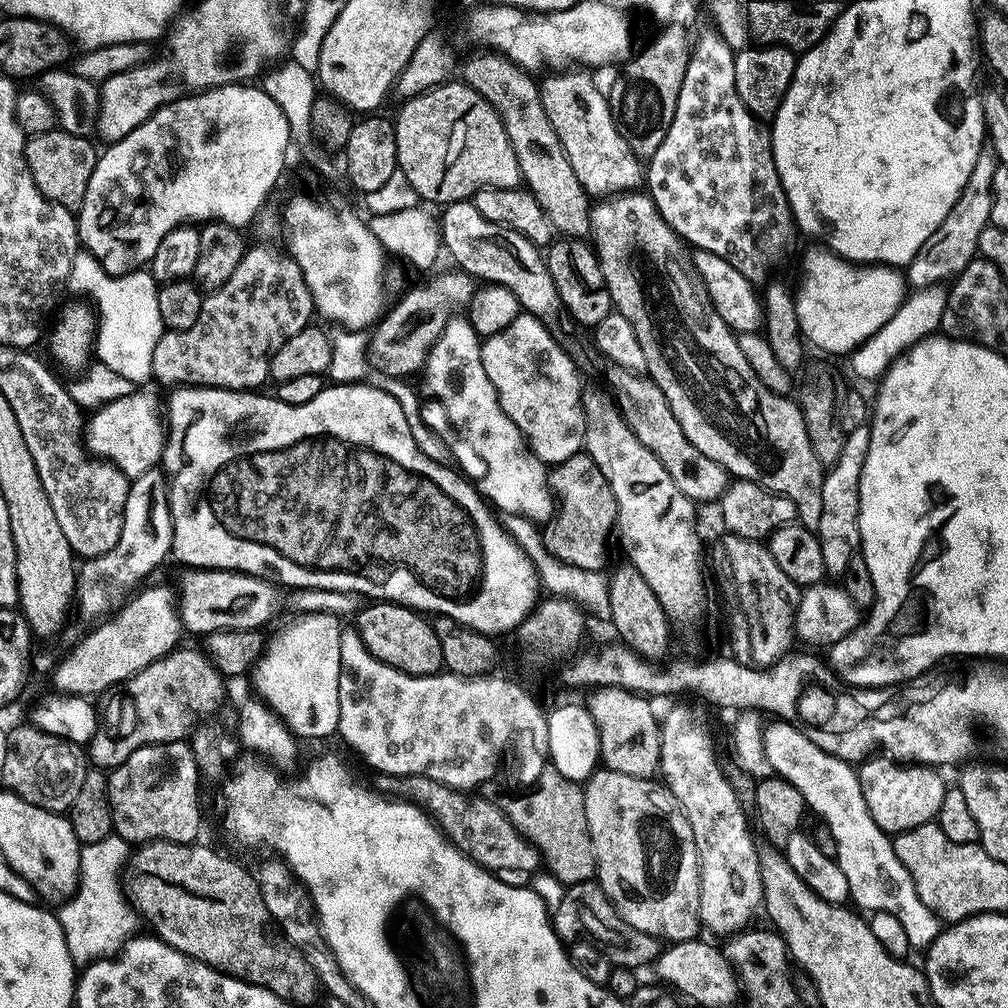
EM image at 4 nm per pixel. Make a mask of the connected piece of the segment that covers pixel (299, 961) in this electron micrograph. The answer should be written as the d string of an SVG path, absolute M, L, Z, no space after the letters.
M150 840L139 845L136 853L129 855L122 872L125 901L133 913L149 924L157 940L166 942L174 950L186 954L203 964L237 976L239 980L262 986L278 998L293 1005L312 1004L316 1000L318 981L316 971L295 946L274 927L272 916L266 910L260 881L236 860L207 848L201 842L179 844L169 840Z

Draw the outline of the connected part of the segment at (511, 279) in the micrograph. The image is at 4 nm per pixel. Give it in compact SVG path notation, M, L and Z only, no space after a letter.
M459 200L443 209L444 217L439 217L440 239L445 253L452 255L457 269L468 273L480 282L501 284L516 295L521 309L529 316L549 318L562 305L558 298L558 290L554 286L554 278L550 278L550 270L542 255L541 249L532 244L522 234L500 224L490 222L478 214L471 200Z

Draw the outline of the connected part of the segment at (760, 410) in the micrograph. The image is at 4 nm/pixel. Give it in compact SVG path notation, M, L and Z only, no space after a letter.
M629 190L597 199L591 205L588 222L591 228L590 240L594 245L597 258L600 259L598 272L599 275L604 275L602 283L605 288L610 290L613 309L622 313L626 322L630 322L630 326L634 326L634 334L638 334L638 342L642 346L642 351L646 353L647 375L658 386L658 390L662 390L662 394L666 394L666 402L670 402L670 410L674 410L674 418L678 418L678 426L682 426L682 434L686 434L686 438L690 438L690 442L694 442L694 446L698 446L698 450L702 450L702 454L706 454L706 458L714 458L714 462L723 466L728 471L729 477L761 484L766 490L790 498L790 502L794 502L796 507L796 520L805 528L819 529L822 522L822 482L826 468L825 465L818 462L818 454L814 454L814 446L810 446L810 434L806 434L804 412L795 399L774 394L770 390L766 390L766 386L762 386L762 382L758 382L758 374L754 374L754 370L750 370L750 362L746 362L746 357L742 355L737 333L728 328L726 322L722 322L718 310L714 310L710 294L706 290L704 280L700 277L700 271L692 261L689 245L681 240L680 235L665 222L651 196L640 190Z

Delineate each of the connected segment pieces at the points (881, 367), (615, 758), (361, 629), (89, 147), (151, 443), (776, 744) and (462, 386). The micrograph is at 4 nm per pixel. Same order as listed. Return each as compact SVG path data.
M940 286L917 289L911 294L905 295L898 310L893 312L892 317L886 322L886 326L882 326L871 338L859 344L850 353L853 374L860 380L879 381L899 356L914 347L919 340L927 340L941 331L940 323L947 301L948 293Z
M598 688L586 700L587 710L597 724L600 739L600 760L603 767L614 770L618 774L630 774L634 778L653 779L660 772L660 726L658 712L652 709L653 701L647 696L627 692L624 688Z
M391 602L365 604L368 605L357 614L354 627L362 638L366 650L370 650L374 658L411 676L434 676L444 668L438 634L415 607Z
M57 130L29 136L24 145L26 162L30 166L34 186L38 186L38 190L42 190L42 194L50 202L68 208L73 214L79 213L86 198L86 186L90 186L90 174L94 174L94 166L98 159L98 148L95 148L92 142L87 136L75 136Z
M137 390L128 397L101 405L87 417L82 440L89 453L120 468L122 474L135 478L146 474L161 463L164 454L166 428L162 423L162 408L156 405L156 396L148 390Z
M772 723L767 725L764 732L766 758L770 762L775 775L781 780L790 782L790 786L794 786L794 790L798 790L798 794L802 794L805 805L811 811L813 808L820 815L819 819L830 826L830 834L834 834L834 842L838 842L838 850L834 859L836 865L842 870L842 874L846 874L851 903L857 909L865 908L865 910L860 910L868 914L885 912L894 918L898 918L898 922L902 922L902 930L906 930L909 949L916 950L916 948L920 948L920 950L926 950L929 948L940 937L942 921L939 916L932 913L930 906L926 906L926 902L922 902L922 898L918 898L918 890L914 886L906 866L902 866L902 862L894 850L893 837L880 829L878 822L874 822L874 818L866 806L866 798L862 794L857 769L849 761L839 760L837 756L832 756L826 750L822 750L821 745L810 742L807 734L795 723Z
M454 318L440 336L431 355L428 356L426 373L428 372L428 388L440 399L448 420L464 435L464 440L480 455L484 463L484 477L478 480L478 491L493 509L508 512L509 515L523 516L533 522L547 522L552 519L554 497L548 486L549 469L527 447L527 441L514 422L506 418L494 386L490 378L486 378L486 370L480 357L481 337L468 325L467 319Z

